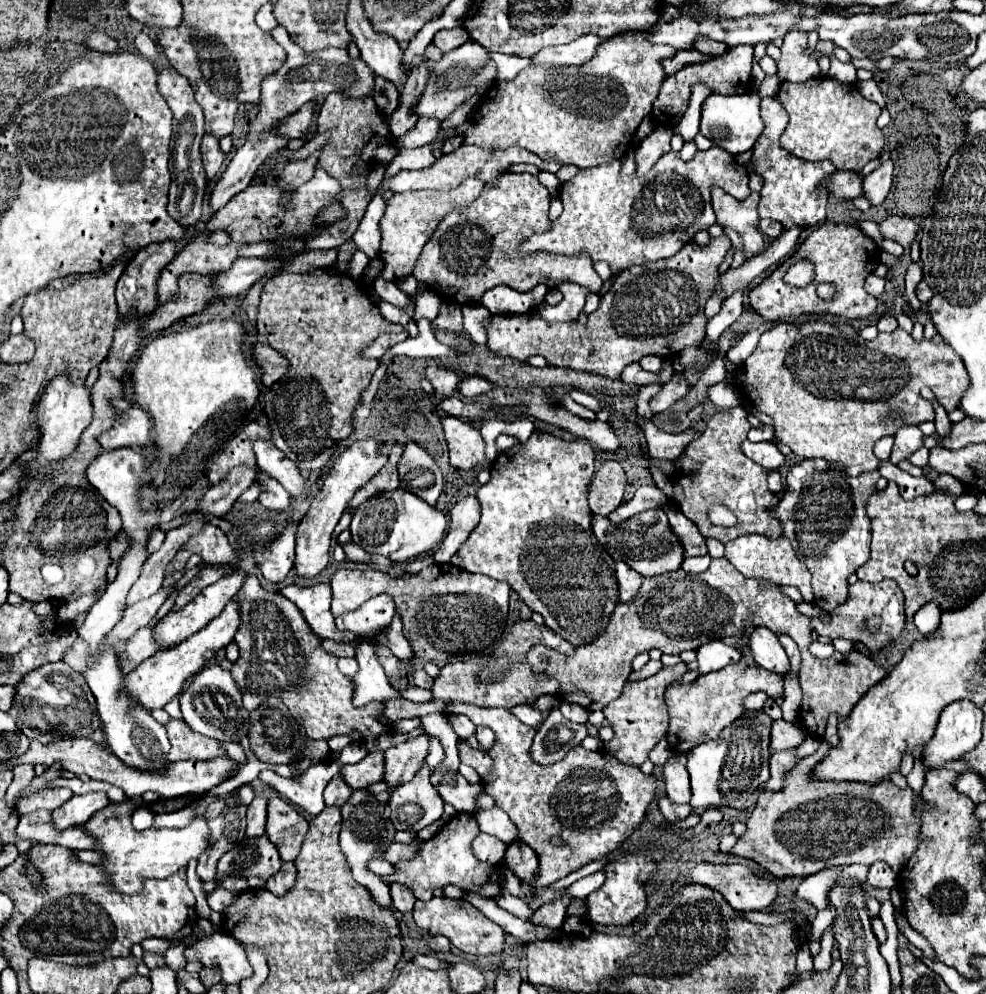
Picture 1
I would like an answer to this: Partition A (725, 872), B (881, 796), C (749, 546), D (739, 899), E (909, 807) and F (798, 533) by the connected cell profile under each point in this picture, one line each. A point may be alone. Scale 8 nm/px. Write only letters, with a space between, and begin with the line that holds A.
A D
B E
C
F

